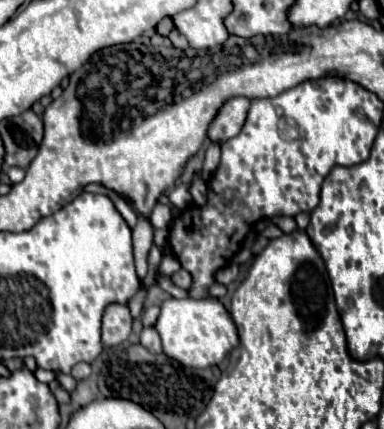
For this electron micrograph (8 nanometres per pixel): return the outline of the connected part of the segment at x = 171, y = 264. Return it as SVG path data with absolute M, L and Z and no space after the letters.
M172 254L169 255L164 255L160 264L159 264L159 271L161 273L164 273L165 275L172 275L173 273L175 273L176 271L181 269L181 265L178 261L178 259L176 259L175 256L173 256Z

